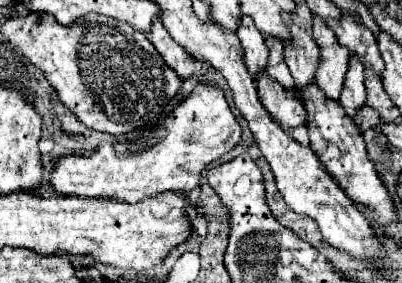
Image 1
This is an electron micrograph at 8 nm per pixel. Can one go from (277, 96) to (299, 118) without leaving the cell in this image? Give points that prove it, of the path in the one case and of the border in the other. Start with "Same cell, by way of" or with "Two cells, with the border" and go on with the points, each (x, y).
Same cell, by way of (296, 119)

